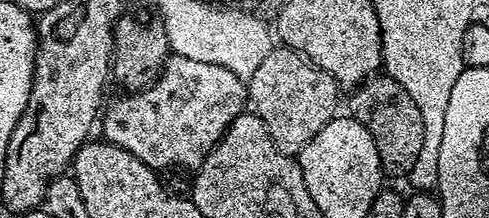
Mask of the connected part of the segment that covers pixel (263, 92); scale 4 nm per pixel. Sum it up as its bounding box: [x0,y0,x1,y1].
[246,53,341,156]

